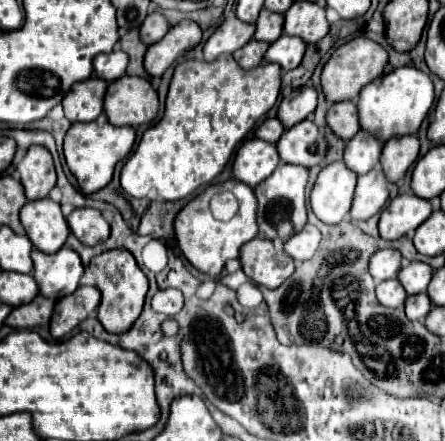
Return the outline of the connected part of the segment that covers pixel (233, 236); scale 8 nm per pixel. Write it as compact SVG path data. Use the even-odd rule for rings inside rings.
M228 179L224 183L218 185L210 185L204 193L200 193L198 197L194 197L174 219L174 229L176 229L176 239L178 245L184 253L184 257L202 273L208 273L210 277L220 277L224 263L230 259L236 259L240 255L240 247L244 243L248 243L250 239L254 239L258 235L258 225L256 225L256 209L258 209L258 201L254 197L252 187L248 187L242 181L236 179ZM220 191L232 191L240 203L240 209L236 213L236 217L232 217L230 221L218 221L212 217L210 213L210 199L212 195L220 193Z

